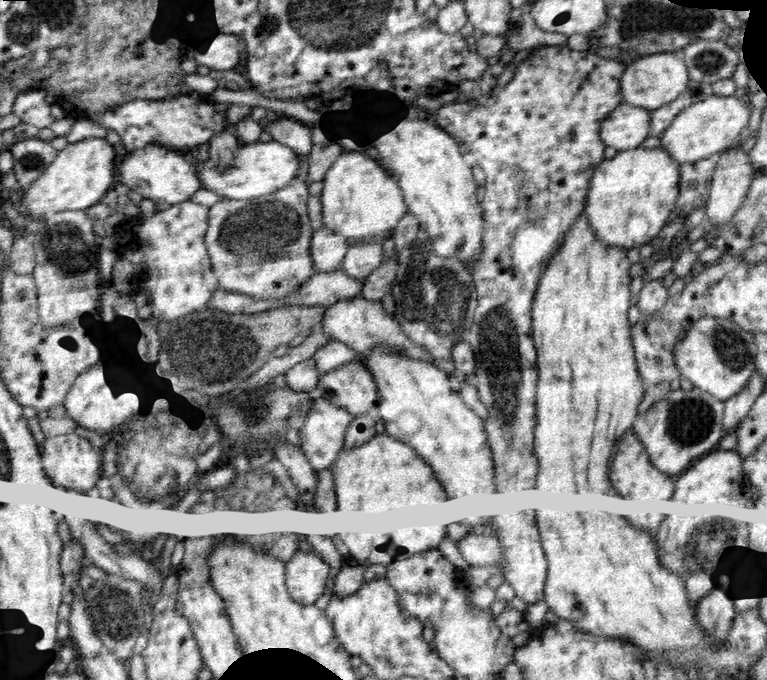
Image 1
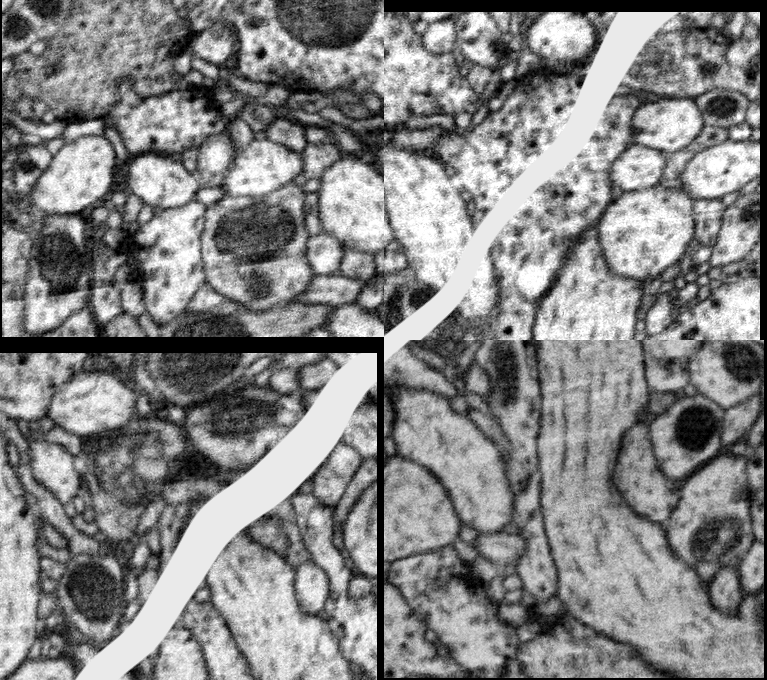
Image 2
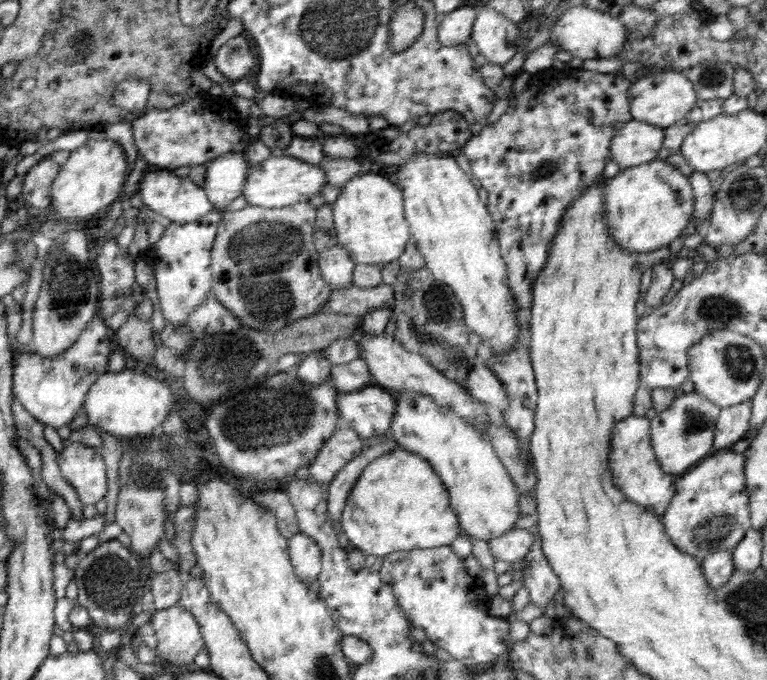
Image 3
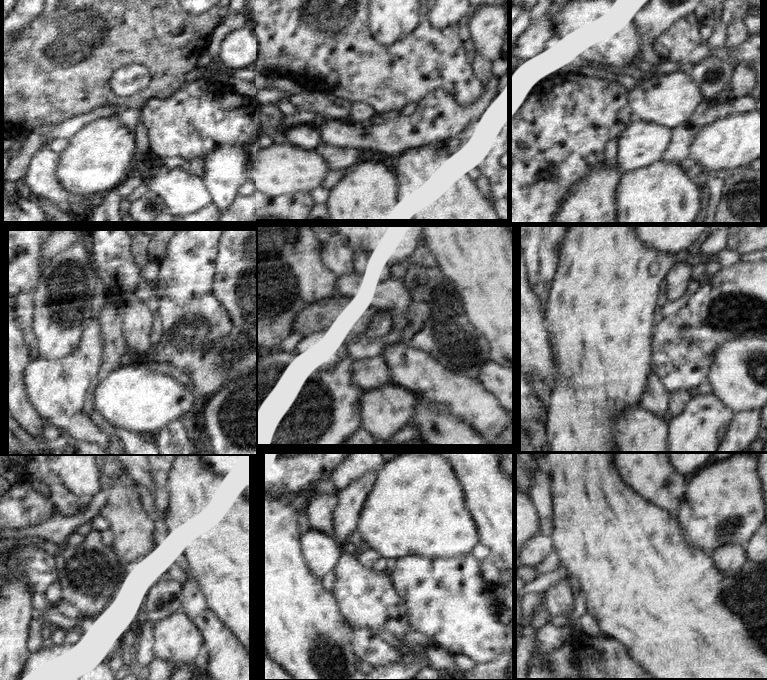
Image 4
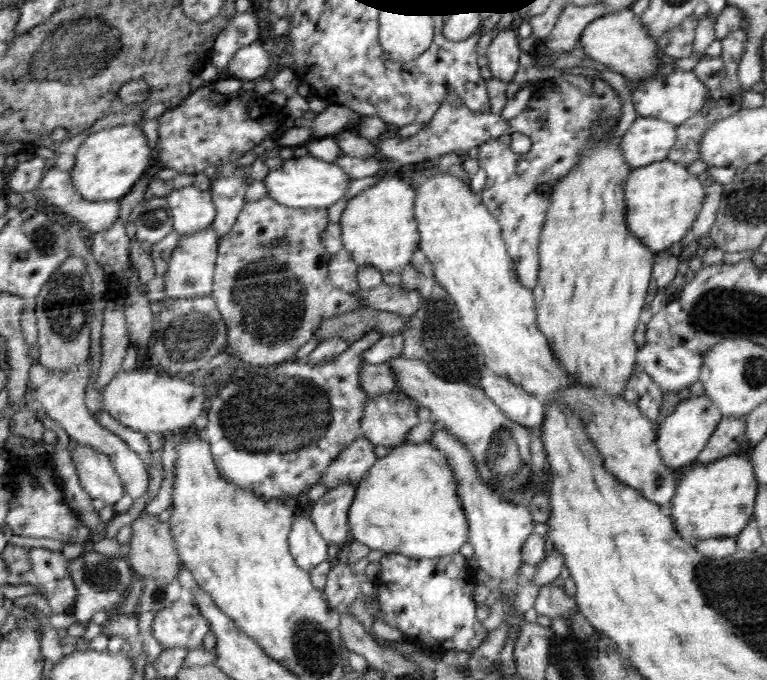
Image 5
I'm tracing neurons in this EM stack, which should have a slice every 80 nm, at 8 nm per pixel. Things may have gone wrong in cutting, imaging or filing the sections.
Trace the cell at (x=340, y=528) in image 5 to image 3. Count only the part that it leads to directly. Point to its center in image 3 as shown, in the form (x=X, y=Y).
(x=340, y=489)

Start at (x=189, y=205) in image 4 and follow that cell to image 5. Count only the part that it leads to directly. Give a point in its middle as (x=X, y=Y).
(x=191, y=210)

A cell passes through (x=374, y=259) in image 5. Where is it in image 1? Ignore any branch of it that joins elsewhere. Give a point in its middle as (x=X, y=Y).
(x=359, y=199)

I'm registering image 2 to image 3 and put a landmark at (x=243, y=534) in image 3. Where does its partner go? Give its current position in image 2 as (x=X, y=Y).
(x=250, y=558)

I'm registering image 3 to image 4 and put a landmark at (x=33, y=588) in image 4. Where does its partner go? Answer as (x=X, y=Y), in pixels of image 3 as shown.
(x=50, y=595)

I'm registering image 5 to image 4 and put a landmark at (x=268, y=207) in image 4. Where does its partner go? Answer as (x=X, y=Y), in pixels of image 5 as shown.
(x=277, y=219)

